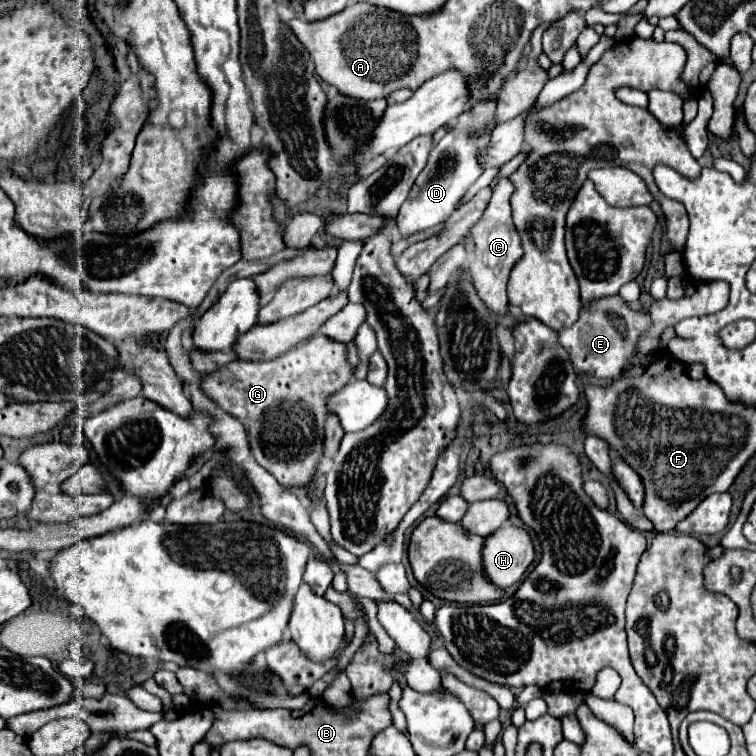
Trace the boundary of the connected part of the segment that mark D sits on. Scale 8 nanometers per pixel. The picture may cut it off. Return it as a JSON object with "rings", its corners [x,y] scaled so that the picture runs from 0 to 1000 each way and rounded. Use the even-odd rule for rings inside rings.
{"rings":[[[656,131],[646,134],[646,136],[632,136],[622,149],[611,149],[606,155],[603,171],[590,176],[582,184],[582,189],[569,200],[561,226],[553,231],[537,269],[532,269],[532,274],[526,279],[524,306],[529,308],[529,313],[542,313],[542,311],[558,308],[563,303],[571,303],[571,300],[587,295],[601,282],[601,276],[606,274],[606,269],[611,266],[611,261],[616,258],[622,245],[638,231],[638,224],[632,221],[632,213],[630,213],[630,202],[635,197],[640,197],[648,187],[648,179],[627,184],[627,181],[622,181],[622,173],[640,171],[653,157],[653,147],[656,147]]]}

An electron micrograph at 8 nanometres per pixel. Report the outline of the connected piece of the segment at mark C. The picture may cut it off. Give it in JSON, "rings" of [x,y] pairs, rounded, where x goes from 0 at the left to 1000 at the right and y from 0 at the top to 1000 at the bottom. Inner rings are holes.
{"rings":[[[661,237],[656,245],[651,263],[632,295],[622,303],[622,313],[630,321],[627,343],[619,351],[619,364],[627,374],[627,382],[632,385],[632,393],[640,398],[643,406],[648,406],[653,414],[667,417],[672,414],[672,393],[669,393],[669,374],[672,374],[672,361],[680,353],[680,348],[690,340],[690,327],[688,327],[688,313],[680,306],[680,295],[675,287],[675,258],[680,247],[672,237]]]}

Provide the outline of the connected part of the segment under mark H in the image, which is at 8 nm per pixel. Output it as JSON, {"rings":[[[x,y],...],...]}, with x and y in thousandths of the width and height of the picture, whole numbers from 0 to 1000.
{"rings":[[[667,694],[640,713],[638,758],[659,779],[688,771],[704,739],[706,721],[696,700]]]}

